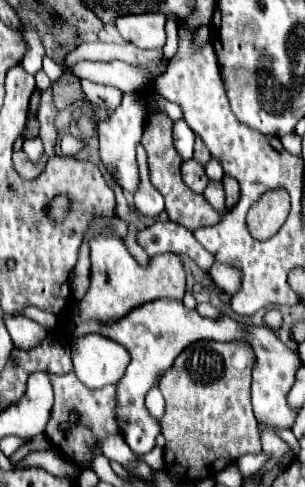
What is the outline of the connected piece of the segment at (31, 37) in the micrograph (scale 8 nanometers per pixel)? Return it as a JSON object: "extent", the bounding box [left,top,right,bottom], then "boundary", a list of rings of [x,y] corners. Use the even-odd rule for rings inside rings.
{"extent":[19,26,45,74],"boundary":[[[21,26],[19,32],[21,32],[21,36],[29,42],[29,52],[27,52],[25,58],[21,60],[21,68],[23,68],[27,74],[37,74],[37,72],[41,70],[41,60],[43,60],[43,56],[45,56],[45,50],[43,50],[43,46],[41,46],[41,42],[39,42],[39,36],[35,34],[33,28]]]}

